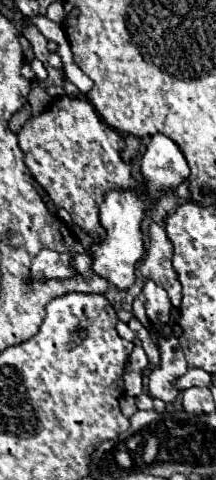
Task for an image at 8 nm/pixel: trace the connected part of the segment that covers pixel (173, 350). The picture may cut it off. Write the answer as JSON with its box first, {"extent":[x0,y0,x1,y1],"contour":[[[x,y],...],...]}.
{"extent":[149,324,187,402],"contour":[[[151,324],[151,332],[157,336],[157,348],[161,354],[161,364],[149,374],[149,394],[161,398],[163,402],[173,402],[179,394],[175,380],[187,372],[187,362],[181,344],[175,336],[165,338]]]}

